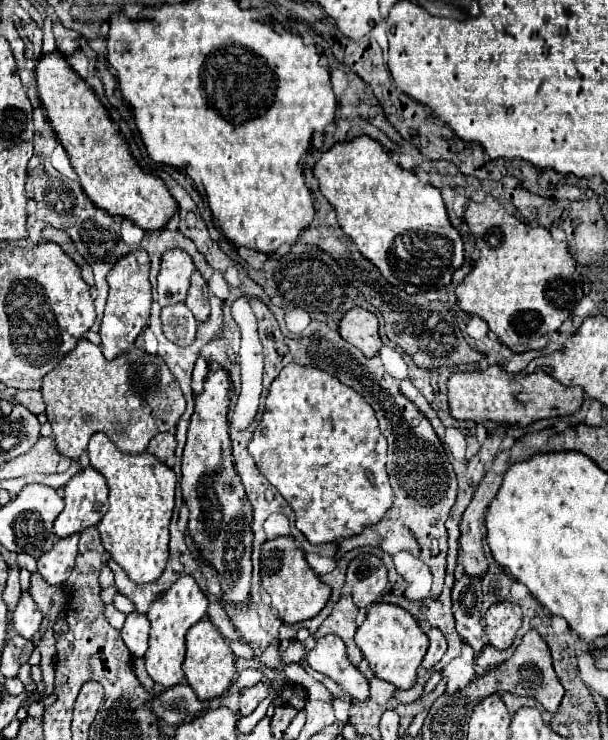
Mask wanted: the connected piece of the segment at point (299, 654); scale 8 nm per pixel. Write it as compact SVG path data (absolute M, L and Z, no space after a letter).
M293 641L293 643L289 643L287 649L283 649L281 661L283 661L283 665L289 665L289 663L295 663L295 661L301 661L305 655L307 655L307 649L303 647L303 643Z

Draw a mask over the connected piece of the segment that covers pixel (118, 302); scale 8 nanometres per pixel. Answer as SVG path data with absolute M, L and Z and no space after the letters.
M135 249L123 255L107 275L109 299L105 307L105 317L101 323L101 349L105 359L115 359L127 351L139 333L145 329L151 313L151 283L149 283L149 257L147 251Z

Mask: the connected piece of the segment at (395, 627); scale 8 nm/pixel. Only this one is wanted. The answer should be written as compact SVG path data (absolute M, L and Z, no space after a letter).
M375 603L369 609L365 623L355 633L355 643L361 649L363 657L369 661L369 667L375 677L393 683L397 689L409 689L415 685L417 669L429 647L429 639L419 629L413 615L389 603Z

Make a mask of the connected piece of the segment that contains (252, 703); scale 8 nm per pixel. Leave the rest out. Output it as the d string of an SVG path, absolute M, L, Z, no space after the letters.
M257 683L253 687L247 687L241 691L241 705L239 705L239 715L251 715L257 705L269 695L269 689L265 683Z

